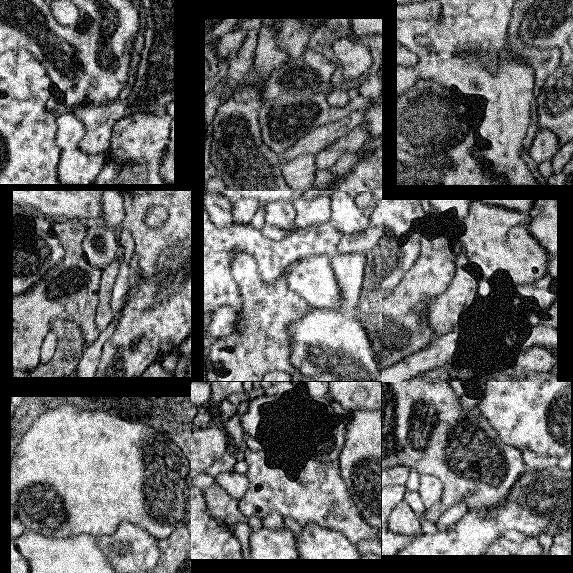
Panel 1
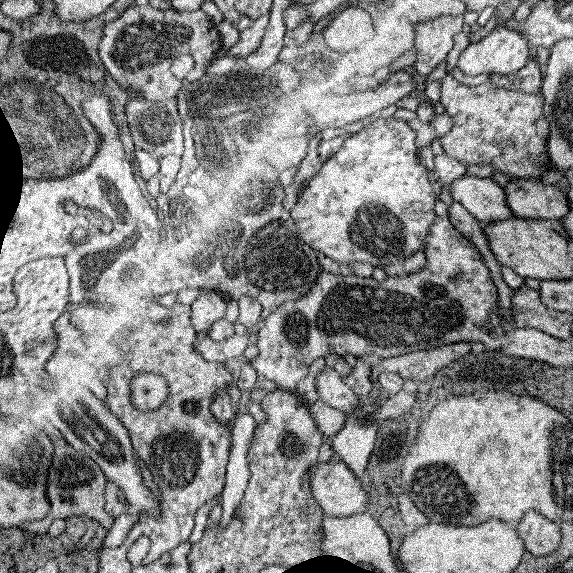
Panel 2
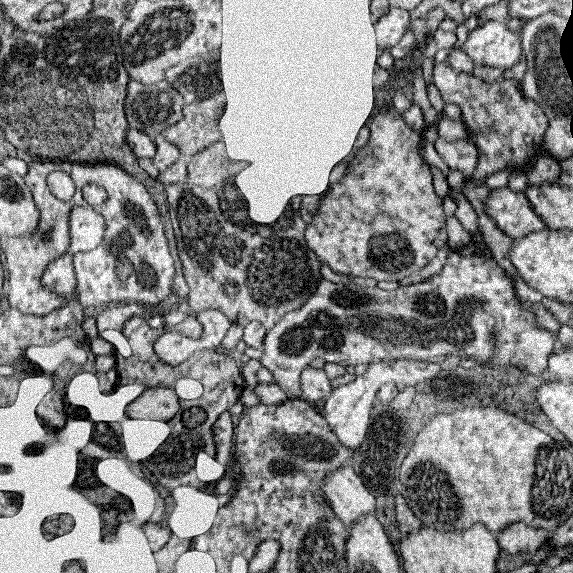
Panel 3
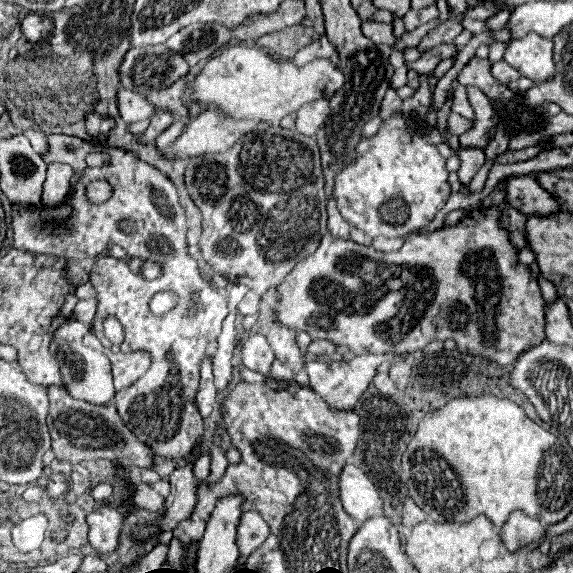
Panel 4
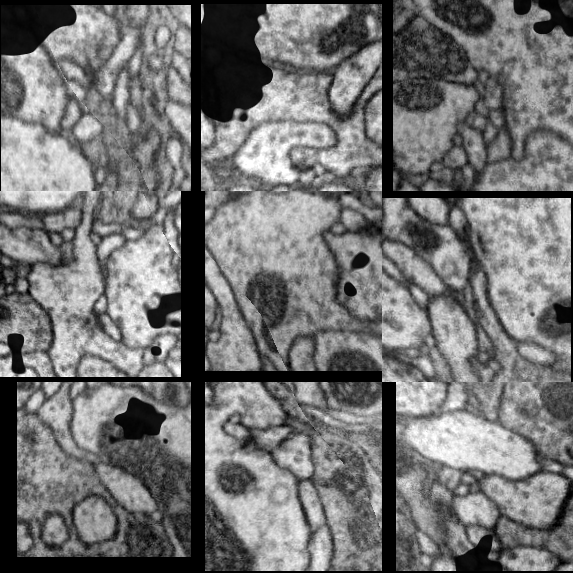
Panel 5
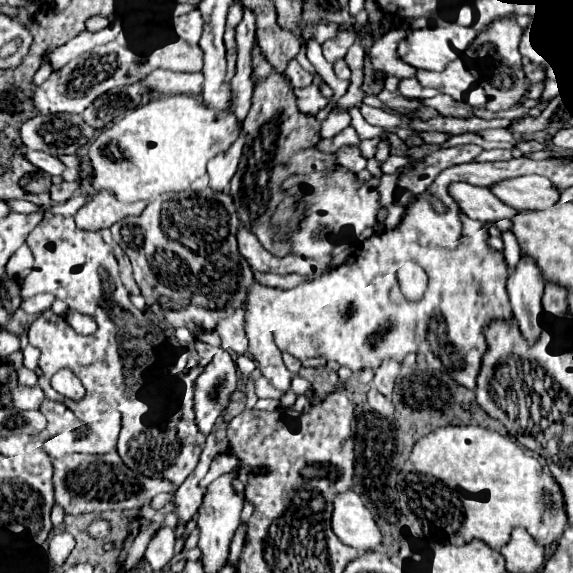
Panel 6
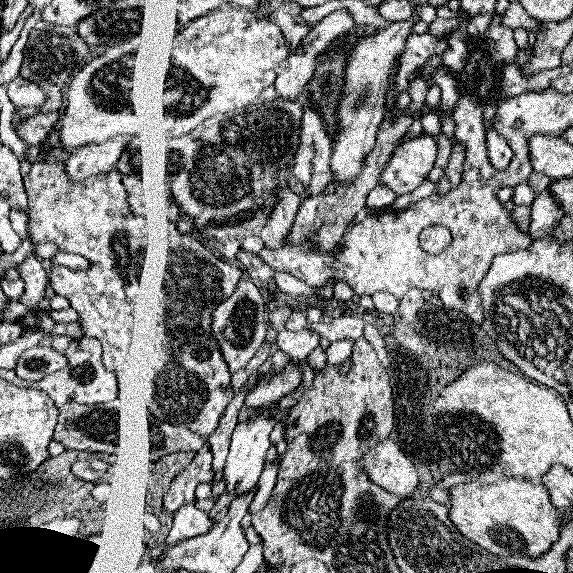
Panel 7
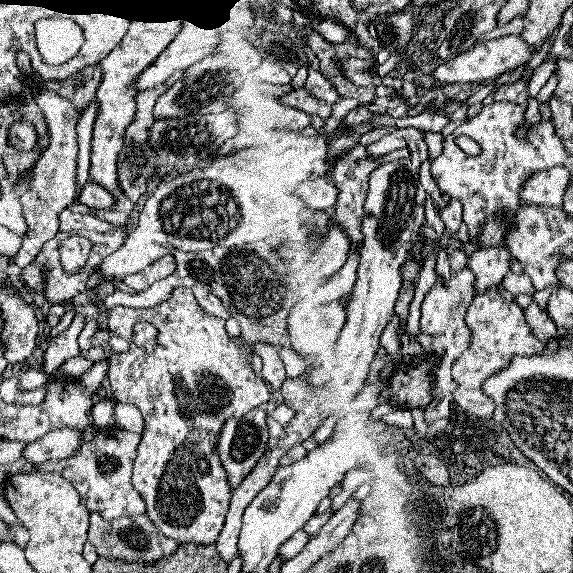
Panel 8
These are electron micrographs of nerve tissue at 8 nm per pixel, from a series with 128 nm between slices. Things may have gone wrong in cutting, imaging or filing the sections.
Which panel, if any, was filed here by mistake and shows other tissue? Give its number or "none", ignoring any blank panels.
5

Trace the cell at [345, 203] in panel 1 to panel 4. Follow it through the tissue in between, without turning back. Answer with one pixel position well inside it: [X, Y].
[282, 339]

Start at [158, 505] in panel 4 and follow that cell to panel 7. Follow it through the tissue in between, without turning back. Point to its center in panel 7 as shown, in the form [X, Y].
[188, 522]

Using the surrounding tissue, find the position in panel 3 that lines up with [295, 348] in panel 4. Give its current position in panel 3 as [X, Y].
[313, 370]

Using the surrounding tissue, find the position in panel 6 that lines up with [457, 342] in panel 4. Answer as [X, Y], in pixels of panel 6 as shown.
[433, 357]

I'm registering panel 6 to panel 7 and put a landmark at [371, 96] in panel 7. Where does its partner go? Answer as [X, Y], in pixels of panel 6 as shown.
[304, 170]

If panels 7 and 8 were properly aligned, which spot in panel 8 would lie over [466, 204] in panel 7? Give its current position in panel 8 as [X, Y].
[485, 304]

